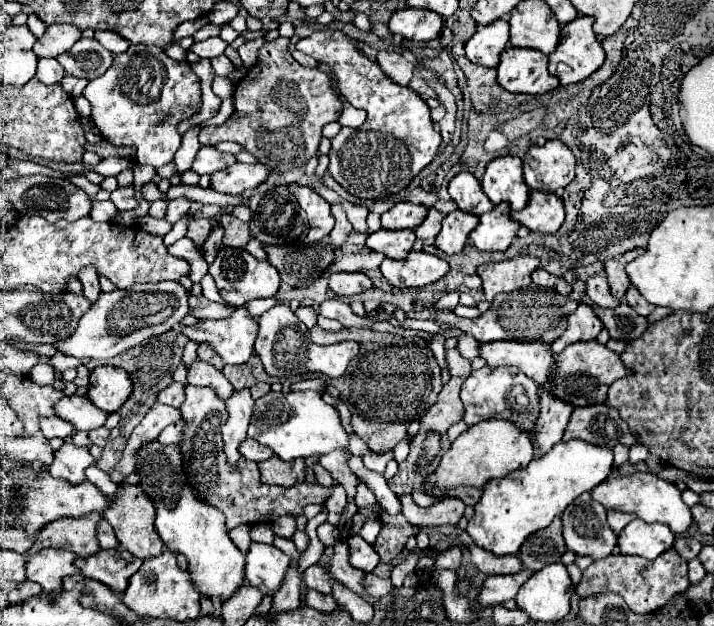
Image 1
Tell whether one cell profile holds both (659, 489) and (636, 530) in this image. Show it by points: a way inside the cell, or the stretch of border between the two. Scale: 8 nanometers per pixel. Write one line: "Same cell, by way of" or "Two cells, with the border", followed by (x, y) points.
Two cells, with the border (636, 518), (642, 519), (643, 521), (645, 521), (645, 523), (648, 524), (659, 522), (668, 525), (671, 528), (671, 531), (676, 536)

